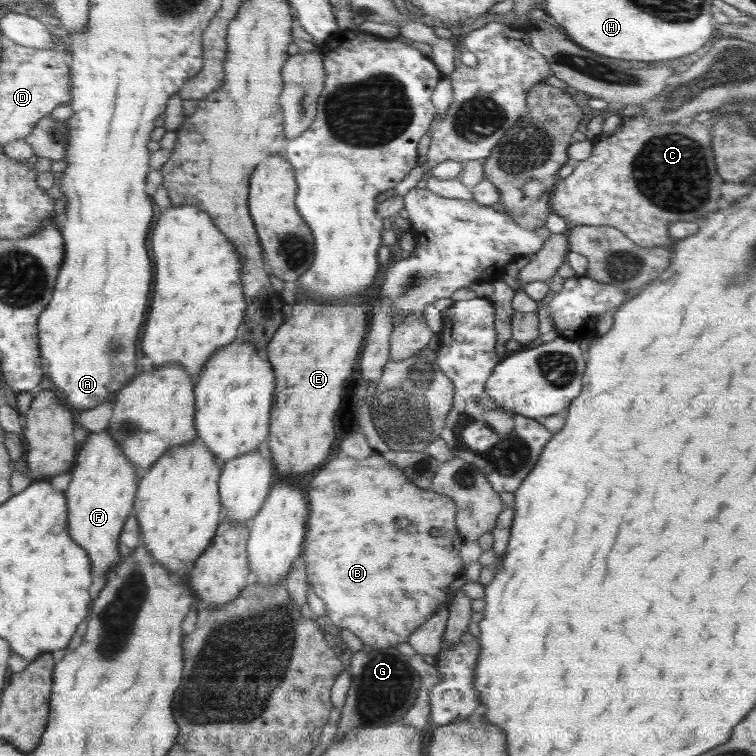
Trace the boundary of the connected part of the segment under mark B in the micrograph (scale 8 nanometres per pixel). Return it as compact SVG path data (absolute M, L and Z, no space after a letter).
M370 453L364 460L350 458L344 454L330 460L308 484L305 492L308 498L308 516L306 521L306 534L303 542L302 558L306 560L306 574L309 584L314 592L323 600L326 605L326 616L332 620L333 624L341 630L350 630L358 636L364 644L369 644L373 649L381 649L396 646L400 643L408 642L410 634L424 624L444 603L449 603L447 591L456 577L459 576L465 564L460 556L463 537L458 534L455 516L458 507L452 497L437 494L430 489L420 489L404 474L402 469L394 463L384 459L382 453Z

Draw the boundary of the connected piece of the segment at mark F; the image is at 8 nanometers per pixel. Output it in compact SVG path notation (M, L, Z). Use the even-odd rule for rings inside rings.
M107 430L101 434L92 433L86 442L79 445L72 479L64 491L68 508L68 534L86 550L90 570L96 572L98 578L106 578L106 574L124 558L118 553L118 540L124 522L134 508L134 495L140 478L139 469L128 462L112 437Z

